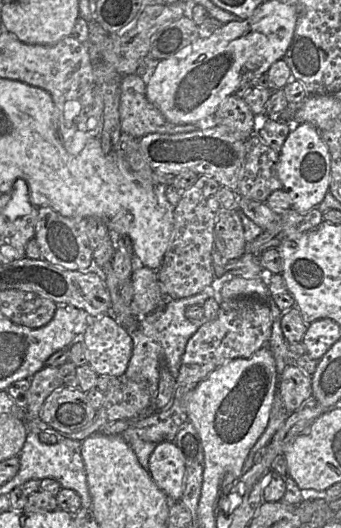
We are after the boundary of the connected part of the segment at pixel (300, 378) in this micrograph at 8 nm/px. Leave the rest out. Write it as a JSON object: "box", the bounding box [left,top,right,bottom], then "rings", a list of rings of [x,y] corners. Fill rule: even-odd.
{"box":[278,365,312,414],"rings":[[[287,365],[279,375],[278,394],[289,414],[312,397],[311,376],[293,365]]]}

